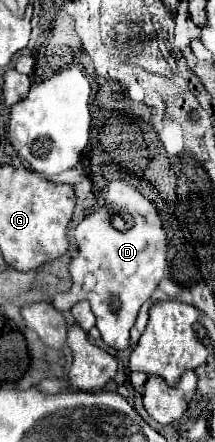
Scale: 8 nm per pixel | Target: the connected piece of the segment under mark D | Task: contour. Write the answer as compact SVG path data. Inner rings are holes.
M113 182L115 198L107 198L103 210L87 214L75 228L79 254L71 260L69 272L73 288L67 294L57 294L53 306L67 312L75 302L87 300L97 316L97 328L107 346L115 350L129 348L129 330L135 324L139 308L151 298L167 268L167 240L153 204L123 182ZM125 216L133 222L129 230L113 228L113 218Z

